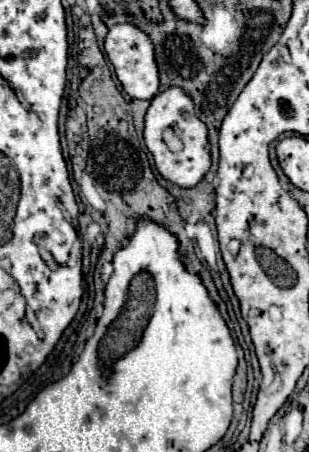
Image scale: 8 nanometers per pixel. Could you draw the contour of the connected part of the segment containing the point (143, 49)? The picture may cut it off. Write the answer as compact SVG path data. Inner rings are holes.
M122 23L122 25L114 25L104 41L104 49L116 69L116 75L124 87L124 91L134 97L134 99L152 99L158 93L160 81L158 81L158 67L154 61L154 47L152 39L138 29L136 25L130 23Z

